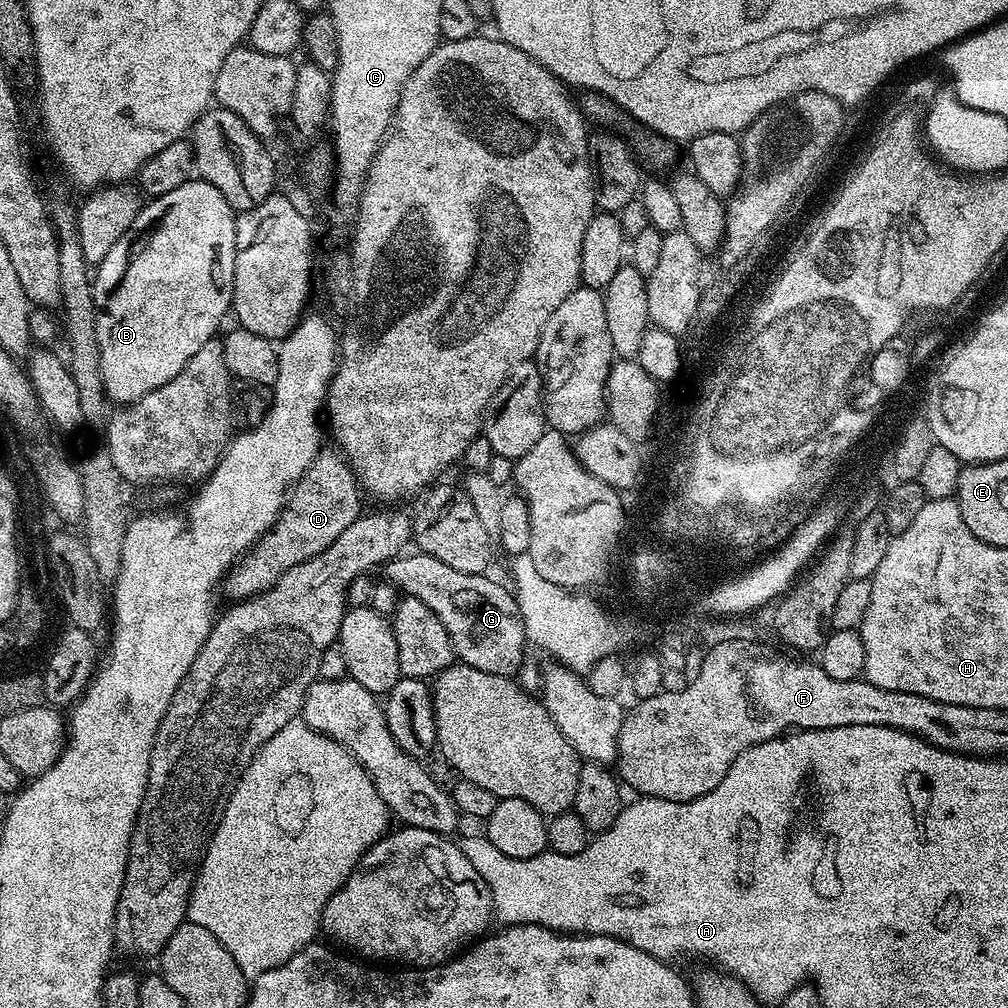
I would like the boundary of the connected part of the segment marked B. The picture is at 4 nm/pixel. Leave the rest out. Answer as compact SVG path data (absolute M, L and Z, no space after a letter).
M193 178L186 181L178 190L170 190L170 194L153 196L141 207L138 218L114 242L110 254L102 258L100 264L95 265L94 279L92 282L92 297L96 303L96 321L98 322L98 346L101 354L101 376L104 383L104 393L109 401L120 406L127 406L136 400L142 399L146 394L158 390L158 386L166 386L170 378L174 378L184 369L186 362L206 346L217 335L220 323L224 320L224 315L229 315L232 307L232 291L234 290L234 258L236 257L236 217L237 213L222 198L222 190L218 190L210 181Z

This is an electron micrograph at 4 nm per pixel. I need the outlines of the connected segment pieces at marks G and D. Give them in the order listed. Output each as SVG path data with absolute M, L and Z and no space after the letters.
M419 550L413 553L413 556L400 554L384 564L383 579L399 588L404 596L426 602L426 606L442 618L442 626L452 635L455 655L463 663L486 674L515 677L525 663L526 649L524 619L520 617L515 595L498 581L491 580L491 575L464 574L430 554Z
M325 447L316 455L314 462L306 470L306 474L292 489L286 506L280 512L274 526L268 530L266 535L257 540L255 548L245 552L239 561L232 565L223 581L223 591L228 591L233 596L231 598L233 601L247 600L250 596L256 596L260 592L272 588L274 582L278 582L278 578L282 578L282 574L286 574L286 570L314 558L315 555L322 554L352 522L362 515L360 496L362 497L360 482L348 461L335 447Z

